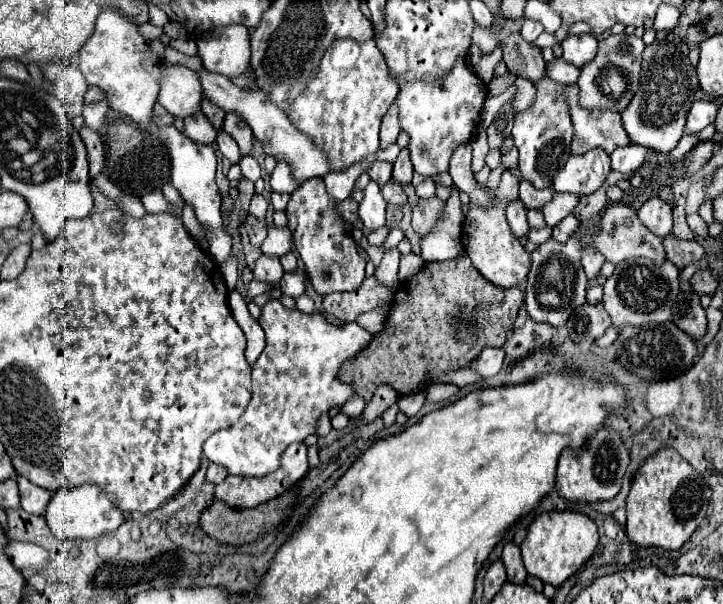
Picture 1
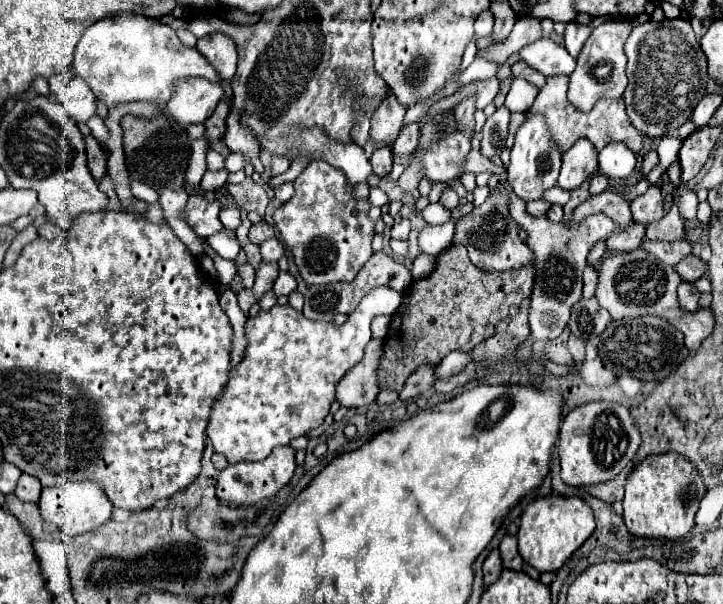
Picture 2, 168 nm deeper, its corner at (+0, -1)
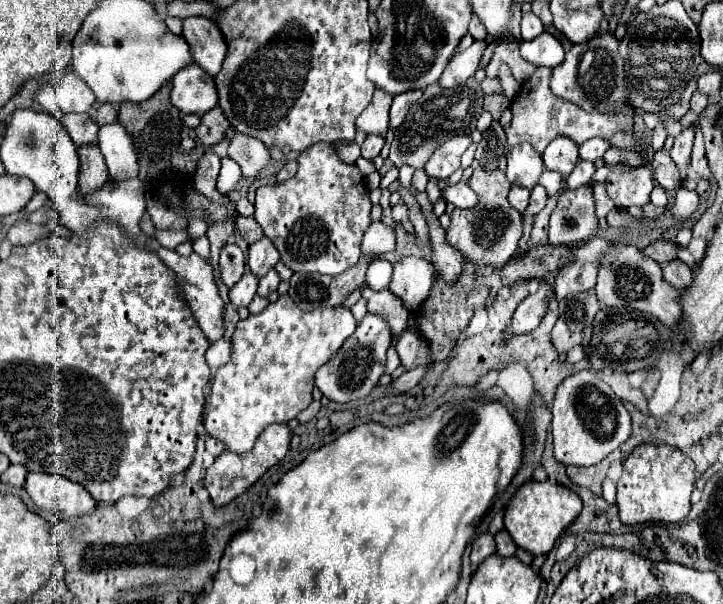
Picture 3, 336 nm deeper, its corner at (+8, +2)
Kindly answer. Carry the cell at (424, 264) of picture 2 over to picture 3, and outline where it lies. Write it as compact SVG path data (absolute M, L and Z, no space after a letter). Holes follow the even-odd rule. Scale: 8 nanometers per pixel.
M476 169L468 179L470 189L478 195L474 209L454 209L450 215L450 227L446 229L446 241L460 249L476 265L504 265L518 253L522 239L522 215L506 201L510 183L502 171Z

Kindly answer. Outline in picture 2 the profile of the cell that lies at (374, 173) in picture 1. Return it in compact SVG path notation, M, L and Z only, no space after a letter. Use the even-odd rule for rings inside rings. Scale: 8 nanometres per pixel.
M388 146L374 150L374 154L370 156L370 162L372 162L374 174L378 174L380 178L388 176L392 170L392 150Z

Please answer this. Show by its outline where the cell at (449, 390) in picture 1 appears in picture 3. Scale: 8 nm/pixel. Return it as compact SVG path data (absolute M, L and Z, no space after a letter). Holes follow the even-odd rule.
M542 281L538 285L538 291L534 295L528 295L518 305L510 327L506 329L506 335L512 337L512 335L524 335L524 333L534 331L540 325L540 321L548 309L548 303L546 303L548 297L550 297L550 287Z

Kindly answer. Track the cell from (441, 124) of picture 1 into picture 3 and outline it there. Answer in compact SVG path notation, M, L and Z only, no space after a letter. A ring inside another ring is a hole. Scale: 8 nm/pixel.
M456 135L450 141L442 143L432 153L432 157L424 167L428 177L440 177L440 179L450 177L456 169L460 169L460 157L470 145L472 145L472 139L468 135Z

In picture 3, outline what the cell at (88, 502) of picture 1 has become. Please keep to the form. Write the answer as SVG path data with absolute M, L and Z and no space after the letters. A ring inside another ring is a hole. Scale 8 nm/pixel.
M28 473L24 489L32 497L32 501L58 515L60 519L74 519L88 515L96 509L96 501L84 487L64 479L62 475L48 475L48 473Z

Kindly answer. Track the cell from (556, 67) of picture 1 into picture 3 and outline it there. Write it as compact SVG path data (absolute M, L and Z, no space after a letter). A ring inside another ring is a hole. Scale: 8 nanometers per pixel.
M542 33L532 41L522 41L520 53L526 61L542 65L542 67L558 67L564 61L562 43L550 33Z

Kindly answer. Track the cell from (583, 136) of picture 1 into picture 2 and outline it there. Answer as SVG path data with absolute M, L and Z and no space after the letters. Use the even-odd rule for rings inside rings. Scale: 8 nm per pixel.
M550 76L546 80L546 84L542 86L542 92L538 92L532 108L528 110L528 114L542 114L546 118L552 140L556 142L556 146L560 146L560 152L566 152L578 138L590 140L596 150L602 150L610 142L624 142L636 154L642 150L642 134L640 134L640 130L636 130L632 126L622 98L620 100L604 100L602 98L596 102L592 112L584 114L568 102L566 90L568 90L568 76Z

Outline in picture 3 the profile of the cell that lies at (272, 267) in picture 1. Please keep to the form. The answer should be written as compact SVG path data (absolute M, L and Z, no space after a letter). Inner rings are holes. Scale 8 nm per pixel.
M246 271L242 279L236 283L236 287L230 289L230 301L236 307L248 307L256 295L258 289L258 277L252 275L252 271Z

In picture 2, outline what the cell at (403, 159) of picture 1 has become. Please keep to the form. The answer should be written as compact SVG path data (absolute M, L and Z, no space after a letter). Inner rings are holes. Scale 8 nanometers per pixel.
M418 122L406 124L406 126L400 130L396 142L392 144L392 152L394 152L394 154L406 154L406 156L410 156L410 154L416 150L418 136L420 136L420 126L418 126Z

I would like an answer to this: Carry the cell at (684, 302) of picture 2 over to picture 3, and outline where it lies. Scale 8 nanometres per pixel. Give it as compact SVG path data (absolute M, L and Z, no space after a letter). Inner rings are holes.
M680 259L670 261L668 265L664 265L662 271L664 271L664 279L678 291L686 291L686 287L692 285L692 271Z

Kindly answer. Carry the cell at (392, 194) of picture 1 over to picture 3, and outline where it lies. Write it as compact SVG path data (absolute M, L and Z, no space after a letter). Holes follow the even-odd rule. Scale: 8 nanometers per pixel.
M474 77L452 91L440 87L438 83L432 87L426 87L422 99L410 107L404 119L404 127L400 127L400 131L394 131L390 161L396 167L410 165L414 169L422 169L430 159L432 151L440 143L448 141L454 135L470 135L476 129L476 119L482 111L482 99L484 99L484 93L480 91L480 83Z

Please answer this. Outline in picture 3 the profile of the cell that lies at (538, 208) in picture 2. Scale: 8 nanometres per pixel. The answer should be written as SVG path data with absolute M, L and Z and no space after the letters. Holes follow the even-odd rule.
M512 187L510 195L508 195L508 203L518 209L518 213L524 213L530 201L530 191L528 189L520 189L520 187Z

